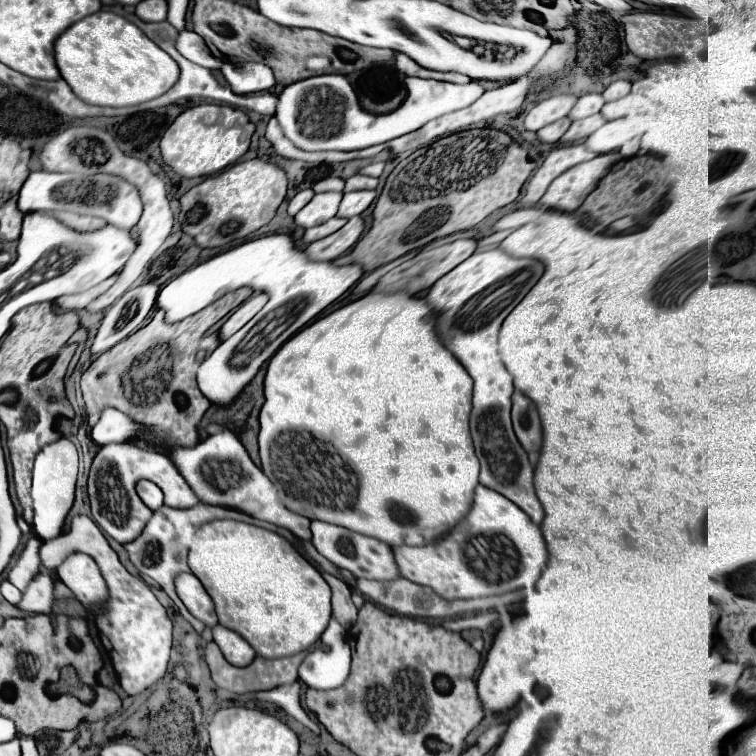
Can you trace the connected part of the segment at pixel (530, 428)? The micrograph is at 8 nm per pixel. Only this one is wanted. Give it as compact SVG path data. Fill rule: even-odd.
M515 392L513 394L513 412L511 412L511 420L513 420L513 430L517 440L521 442L521 446L525 448L525 452L539 452L541 450L541 422L539 422L539 414L535 404Z

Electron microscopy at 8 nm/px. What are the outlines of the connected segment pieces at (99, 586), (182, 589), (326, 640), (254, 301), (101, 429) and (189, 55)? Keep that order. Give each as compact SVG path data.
M71 554L71 558L59 566L57 574L87 610L95 602L107 600L107 584L99 574L99 566L95 566L95 560L87 558L87 554Z
M193 574L175 576L175 588L177 588L179 598L183 600L183 604L187 606L187 610L195 618L199 618L201 622L205 622L211 628L217 624L217 614L215 614L215 608L213 608L213 600L209 598L203 584Z
M331 618L321 636L321 648L309 652L299 668L299 678L309 688L333 690L347 682L351 672L351 648L345 634L347 630Z
M255 294L251 296L247 302L243 302L243 306L239 306L239 310L235 310L229 320L221 326L219 330L219 338L227 340L229 336L233 336L237 330L241 330L263 306L267 304L267 294Z
M105 408L99 422L91 430L91 438L99 446L105 446L105 444L111 444L111 442L133 440L139 430L143 430L143 426L133 424L123 412L115 410L115 408Z
M189 30L179 32L179 38L177 38L175 48L179 50L181 56L185 56L187 60L191 60L191 62L195 62L195 64L199 64L199 66L203 66L203 68L217 70L217 68L221 68L221 64L223 64L223 60L211 56L211 52L209 52L209 48L205 46L203 38L201 38L199 34L195 34L195 32L189 32Z

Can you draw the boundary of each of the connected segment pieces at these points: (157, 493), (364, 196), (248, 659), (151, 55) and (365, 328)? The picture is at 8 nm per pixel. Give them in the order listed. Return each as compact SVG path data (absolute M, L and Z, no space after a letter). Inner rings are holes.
M139 480L137 482L137 494L145 502L145 506L149 506L151 510L157 510L159 506L163 506L163 492L161 492L161 488L157 484L149 482L149 480Z
M361 190L361 192L347 192L343 196L343 202L339 206L337 216L341 218L353 218L359 216L361 212L365 212L369 208L369 204L375 200L375 190Z
M221 624L213 628L213 640L223 650L227 662L231 662L233 666L249 666L255 658L255 650L249 646L249 642Z
M99 10L69 26L55 40L55 64L71 90L95 106L123 108L149 102L165 94L179 78L179 66L167 52L159 50L133 22L109 10Z
M403 290L397 292L371 292L355 302L349 302L347 306L315 320L313 324L305 326L301 332L297 332L293 338L289 338L269 360L267 374L265 374L265 404L261 408L261 432L259 432L259 456L263 470L267 470L267 450L271 450L271 442L279 438L283 432L291 430L307 430L309 434L315 434L317 438L327 438L347 462L351 462L355 474L359 474L359 498L353 510L349 512L327 512L327 522L337 524L343 528L349 528L353 532L361 532L365 536L373 536L377 540L383 540L385 544L393 546L393 510L403 508L413 516L413 522L419 528L437 528L437 526L455 526L473 506L473 492L479 484L479 458L473 450L473 440L469 434L469 414L471 414L471 376L463 366L459 366L459 360L439 342L435 334L435 314L433 308L417 296L411 296Z

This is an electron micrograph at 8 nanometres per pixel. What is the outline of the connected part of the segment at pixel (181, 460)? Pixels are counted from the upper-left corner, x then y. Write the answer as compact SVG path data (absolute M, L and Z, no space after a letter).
M223 430L219 434L209 436L205 442L199 442L195 448L181 448L175 452L171 448L169 456L173 456L173 462L179 466L179 472L195 490L201 502L241 510L259 520L287 528L289 532L293 532L293 536L297 536L303 542L311 540L311 530L309 530L311 520L291 512L281 504L273 482L253 464L237 434Z

